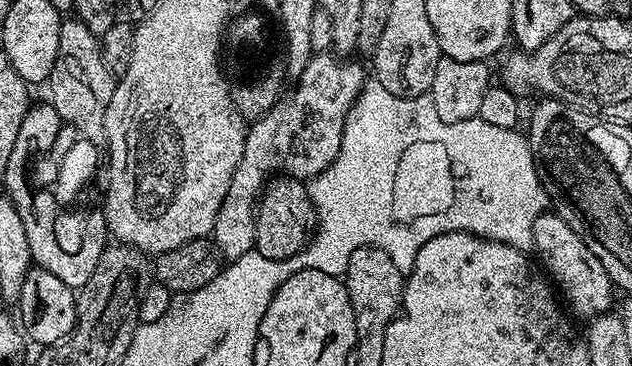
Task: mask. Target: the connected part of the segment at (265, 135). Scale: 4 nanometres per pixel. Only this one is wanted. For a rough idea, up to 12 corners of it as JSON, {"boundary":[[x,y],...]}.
{"boundary":[[315,53],[249,124],[212,232],[233,261],[254,250],[267,180],[309,181],[336,161],[367,78]]}

